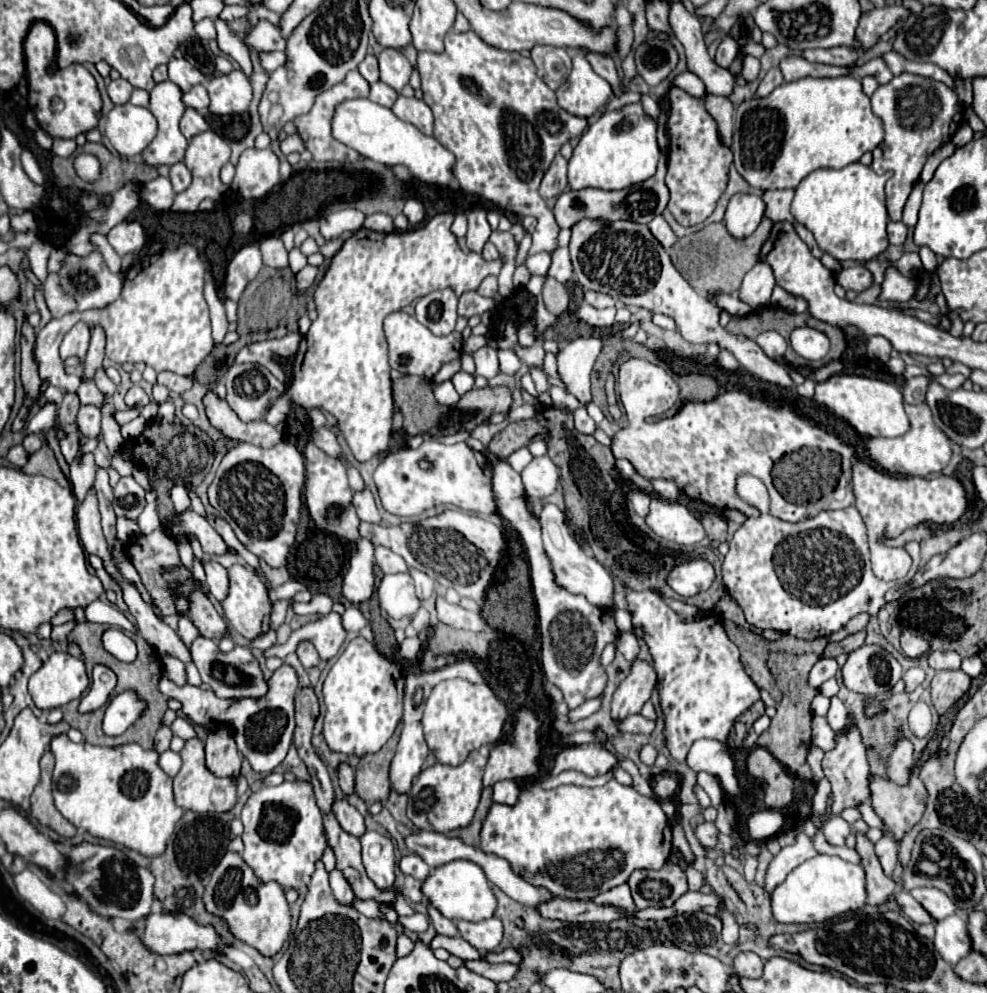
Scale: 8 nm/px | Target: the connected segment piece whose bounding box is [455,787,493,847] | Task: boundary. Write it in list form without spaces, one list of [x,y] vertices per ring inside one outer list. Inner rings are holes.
[[[485,787],[485,789],[483,789],[483,795],[481,795],[481,803],[479,803],[479,807],[477,807],[477,813],[475,813],[473,821],[471,821],[467,827],[457,829],[455,835],[457,835],[463,843],[473,845],[473,847],[479,847],[479,831],[481,831],[481,825],[483,825],[483,819],[485,819],[485,815],[487,815],[487,811],[489,811],[489,807],[491,807],[491,803],[493,803],[491,795],[493,795],[493,787]]]

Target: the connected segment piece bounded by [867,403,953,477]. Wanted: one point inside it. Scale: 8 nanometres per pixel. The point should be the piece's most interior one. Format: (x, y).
(923, 450)

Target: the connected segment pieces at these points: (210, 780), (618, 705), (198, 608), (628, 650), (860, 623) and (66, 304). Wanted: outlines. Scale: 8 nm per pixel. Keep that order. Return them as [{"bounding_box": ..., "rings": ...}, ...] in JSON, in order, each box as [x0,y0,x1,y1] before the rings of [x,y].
[{"bounding_box":[173,739,237,813],"rings":[[[189,739],[181,751],[183,767],[181,771],[173,777],[173,795],[175,803],[185,809],[185,811],[195,811],[195,813],[223,813],[229,811],[237,803],[237,783],[233,779],[221,779],[211,775],[207,771],[207,765],[203,763],[203,741]]]},{"bounding_box":[611,661,657,721],"rings":[[[633,661],[631,673],[627,679],[621,681],[619,689],[613,695],[611,701],[611,717],[613,721],[621,721],[633,713],[639,713],[645,701],[649,701],[651,691],[655,689],[657,677],[651,663],[645,661]]]},{"bounding_box":[189,591,229,641],"rings":[[[195,591],[191,595],[189,617],[203,637],[219,641],[221,637],[229,635],[229,623],[215,611],[215,607],[211,605],[203,591]]]},{"bounding_box":[617,633,639,663],"rings":[[[621,633],[619,637],[617,637],[617,647],[619,647],[619,651],[623,653],[623,657],[631,663],[633,659],[635,659],[635,655],[639,653],[639,641],[637,641],[637,637],[635,635],[631,635],[631,633]]]},{"bounding_box":[845,613,871,633],"rings":[[[861,613],[861,615],[853,617],[853,619],[845,625],[845,631],[847,631],[847,633],[857,633],[857,631],[861,631],[861,629],[865,629],[865,627],[867,627],[869,619],[871,619],[871,617],[869,617],[867,613]]]},{"bounding_box":[43,273,77,317],"rings":[[[49,273],[47,281],[43,285],[43,291],[45,291],[45,303],[53,317],[63,317],[77,309],[75,299],[71,295],[67,295],[67,291],[63,291],[63,287],[59,283],[59,273]]]}]

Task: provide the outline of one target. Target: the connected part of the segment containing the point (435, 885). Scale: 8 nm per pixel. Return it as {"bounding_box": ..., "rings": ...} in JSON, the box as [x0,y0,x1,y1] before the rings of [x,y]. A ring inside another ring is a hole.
{"bounding_box":[423,861,497,921],"rings":[[[451,861],[443,867],[437,867],[431,877],[423,881],[423,893],[447,919],[483,921],[493,917],[497,909],[497,897],[489,887],[485,871],[471,861]]]}

